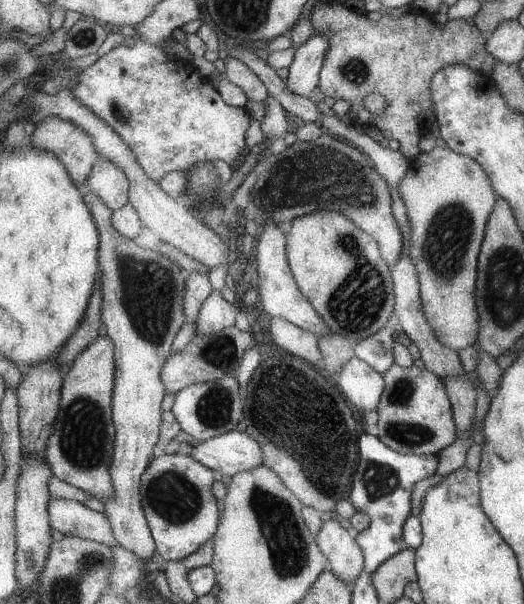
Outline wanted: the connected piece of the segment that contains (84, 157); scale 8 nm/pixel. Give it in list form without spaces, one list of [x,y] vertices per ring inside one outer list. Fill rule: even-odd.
[[[46,117],[42,119],[40,123],[34,126],[34,131],[30,136],[31,147],[34,149],[42,149],[42,151],[48,151],[52,155],[58,157],[58,161],[64,165],[70,181],[76,185],[77,188],[83,189],[88,175],[90,175],[90,169],[97,160],[97,151],[92,145],[92,139],[86,135],[85,131],[80,131],[76,125],[72,125],[70,121],[62,121],[58,117]]]

